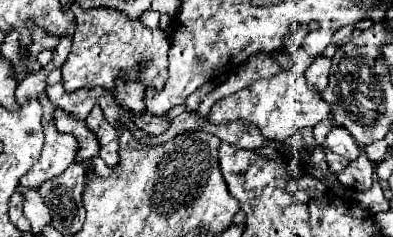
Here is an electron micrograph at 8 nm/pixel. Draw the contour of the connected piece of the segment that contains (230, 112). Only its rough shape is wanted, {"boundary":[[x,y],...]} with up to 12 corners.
{"boundary":[[301,46],[277,76],[217,104],[213,124],[255,124],[287,140],[329,118],[329,104],[305,82]]}

